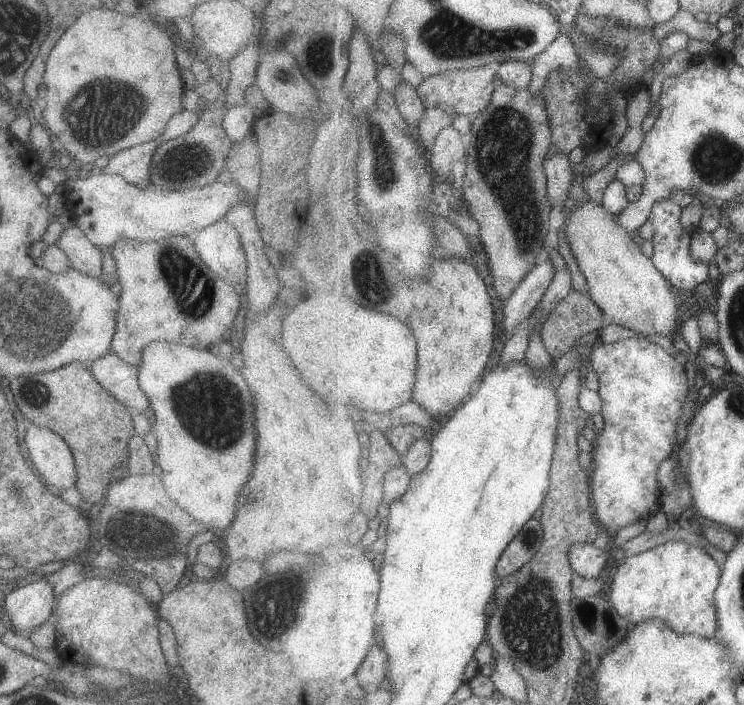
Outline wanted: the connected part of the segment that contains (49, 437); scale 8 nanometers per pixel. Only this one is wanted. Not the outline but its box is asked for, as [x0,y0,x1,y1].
[24,422,75,492]

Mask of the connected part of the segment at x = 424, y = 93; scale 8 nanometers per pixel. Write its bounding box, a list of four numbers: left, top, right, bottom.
[417,65,499,115]

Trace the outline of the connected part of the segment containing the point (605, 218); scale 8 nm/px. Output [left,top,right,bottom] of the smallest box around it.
[563,198,680,339]

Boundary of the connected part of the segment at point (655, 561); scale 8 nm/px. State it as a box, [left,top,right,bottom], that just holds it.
[609,541,723,638]

